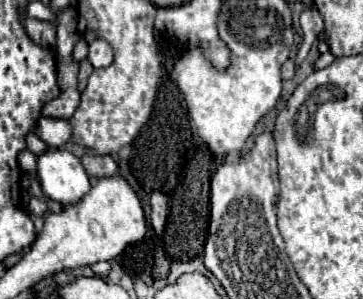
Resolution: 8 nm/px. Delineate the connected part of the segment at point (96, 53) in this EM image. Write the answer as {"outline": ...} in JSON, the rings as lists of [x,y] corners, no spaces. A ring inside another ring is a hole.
{"outline":[[[96,39],[92,45],[90,45],[90,53],[88,53],[88,61],[92,63],[94,69],[100,69],[100,67],[108,67],[112,63],[112,47],[104,41],[104,39]]]}

